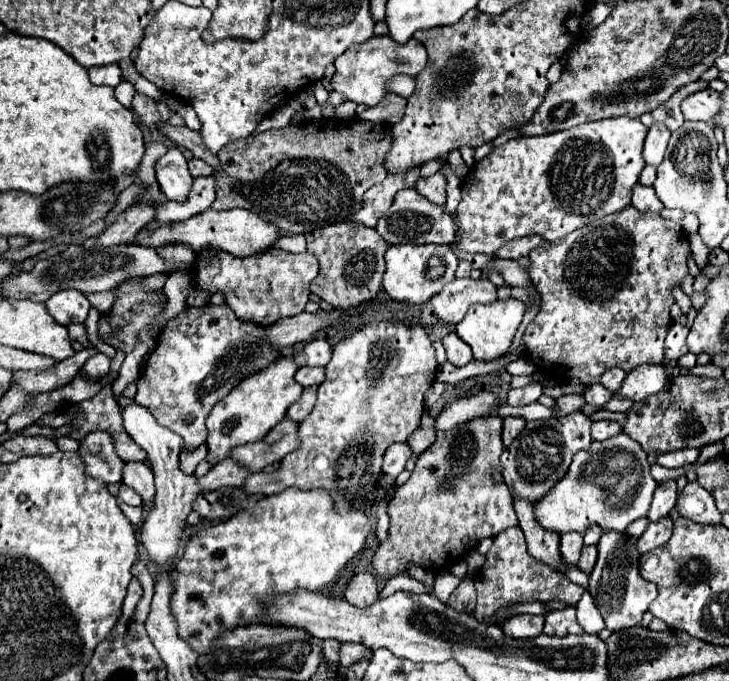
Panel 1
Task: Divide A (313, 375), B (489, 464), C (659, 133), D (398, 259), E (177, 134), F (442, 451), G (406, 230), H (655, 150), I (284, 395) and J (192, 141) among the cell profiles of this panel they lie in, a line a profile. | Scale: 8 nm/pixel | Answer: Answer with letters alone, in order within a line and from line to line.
A
B F
C H
D
E J
G
I

